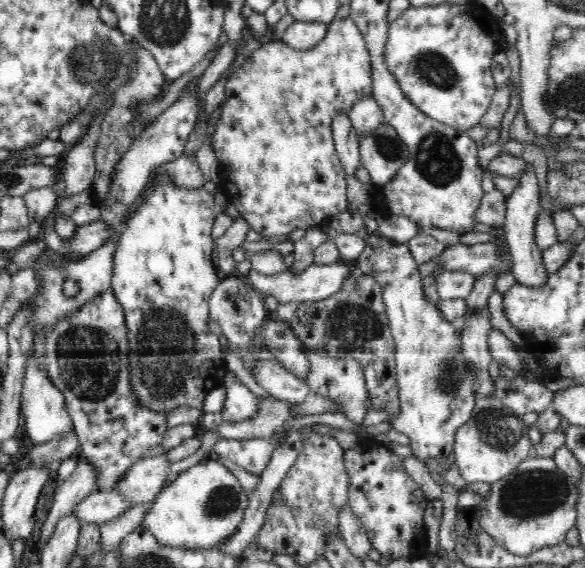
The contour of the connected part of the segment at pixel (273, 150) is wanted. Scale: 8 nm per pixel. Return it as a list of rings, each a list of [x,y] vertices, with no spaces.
[[[349,16],[346,19],[334,18],[329,24],[328,34],[316,43],[314,47],[306,50],[297,50],[281,40],[268,41],[259,49],[256,49],[250,57],[247,57],[244,65],[238,67],[234,73],[224,80],[225,98],[221,103],[220,118],[216,122],[214,132],[211,135],[211,147],[219,164],[220,189],[227,203],[231,203],[240,213],[240,217],[262,236],[273,235],[288,236],[294,229],[308,229],[312,225],[326,224],[327,220],[336,214],[346,211],[349,206],[347,196],[346,173],[342,168],[339,157],[334,151],[332,139],[332,117],[338,113],[348,113],[356,99],[372,95],[373,79],[370,52],[364,36],[358,30],[356,23]]]

